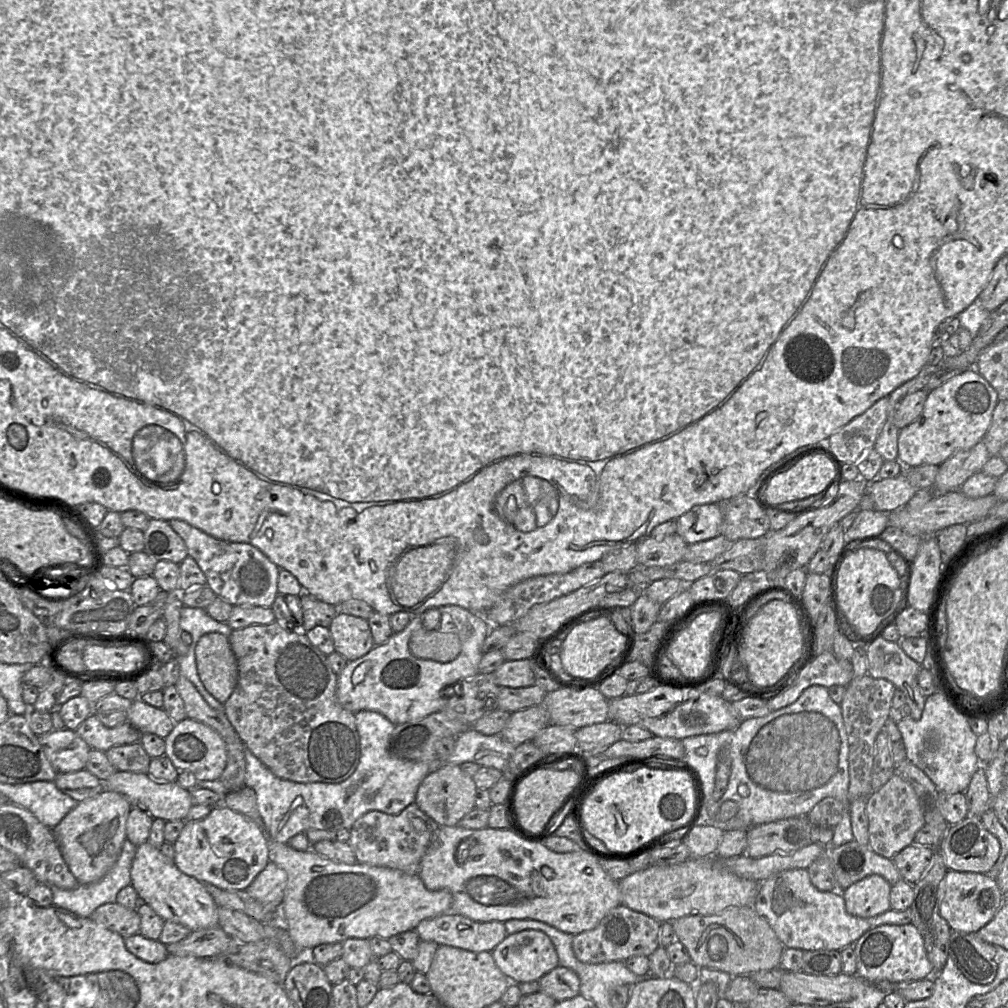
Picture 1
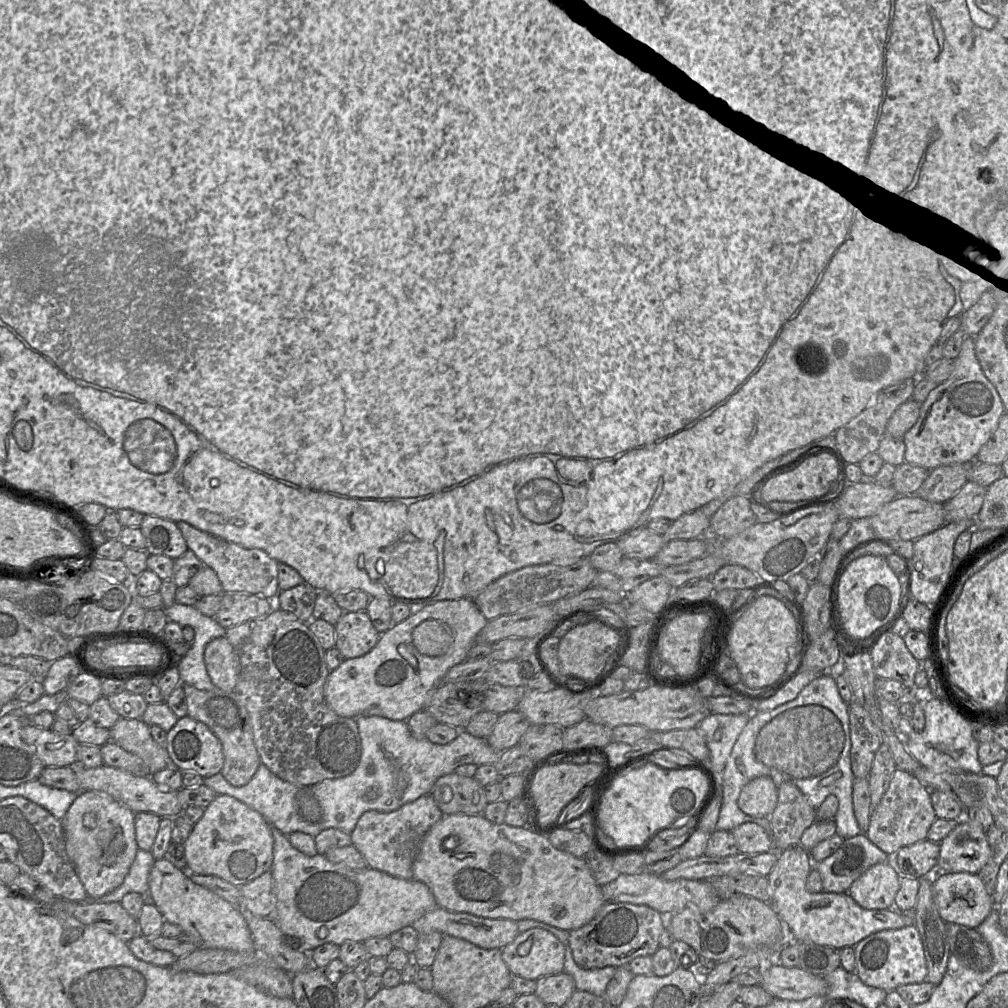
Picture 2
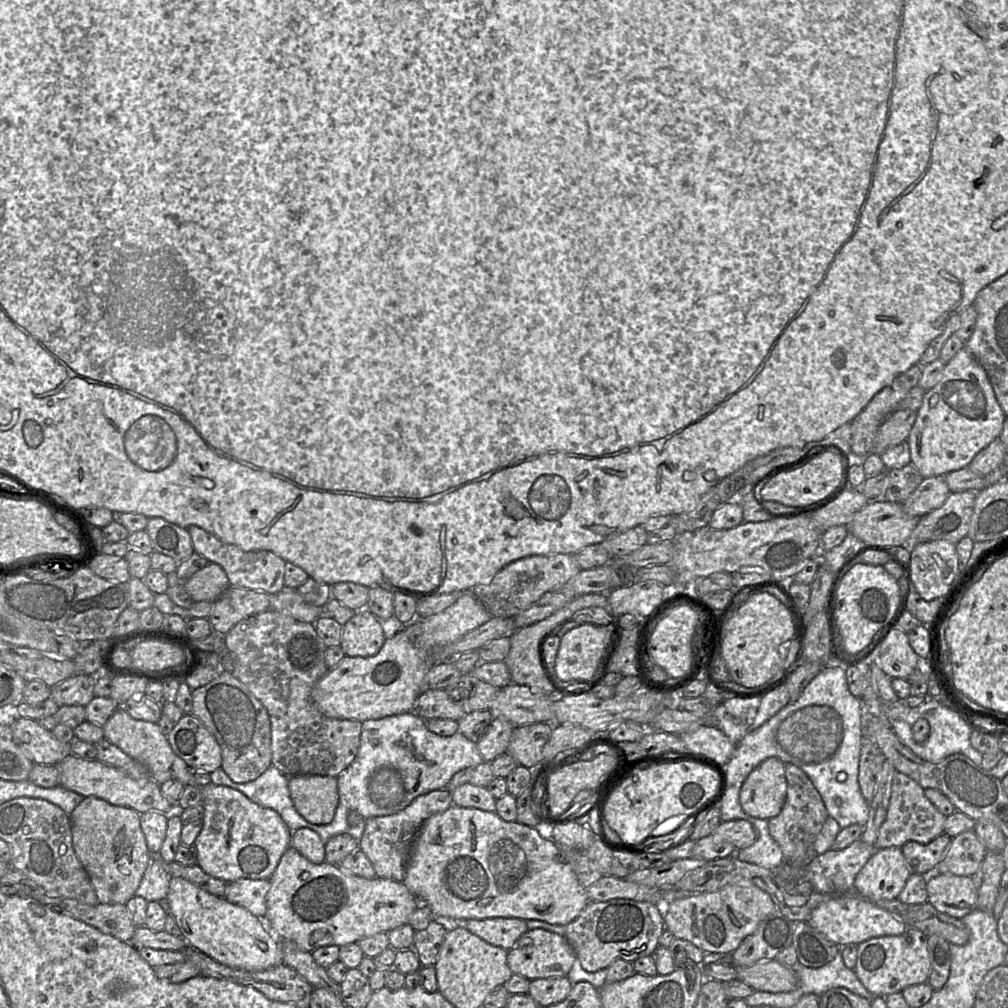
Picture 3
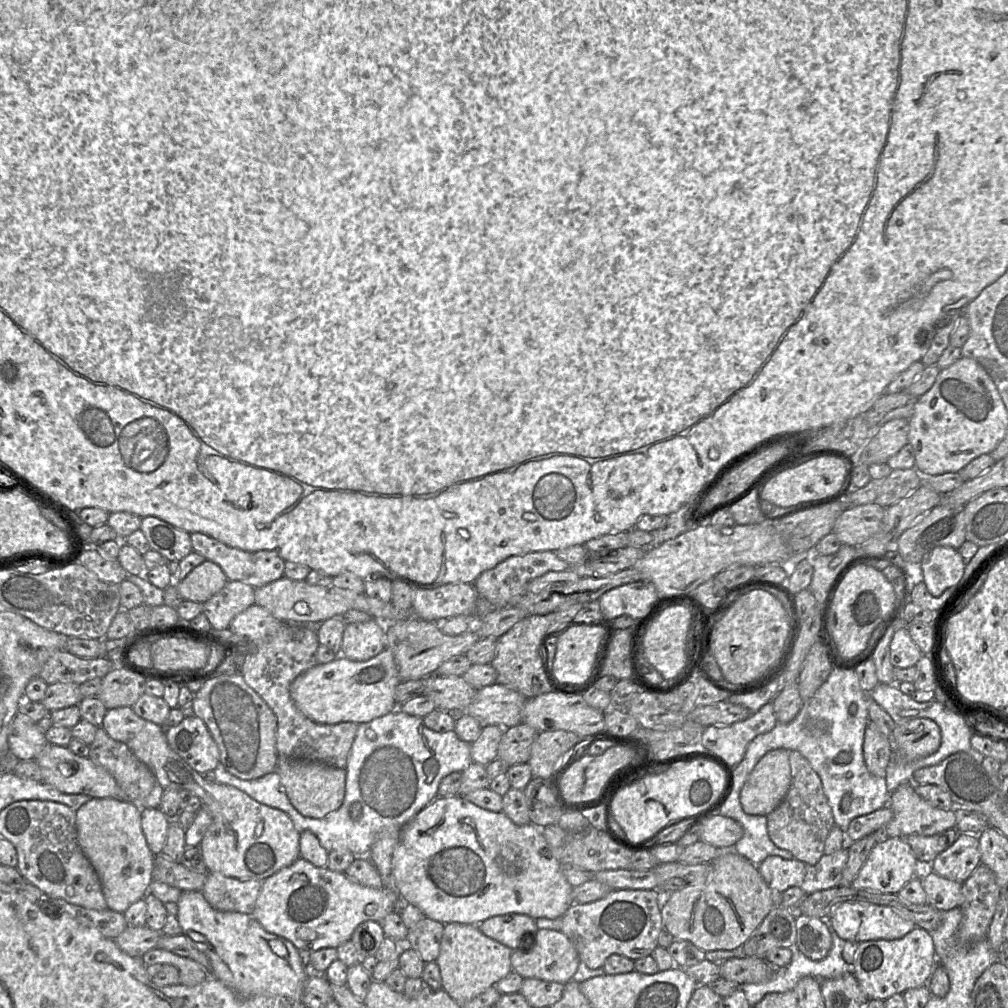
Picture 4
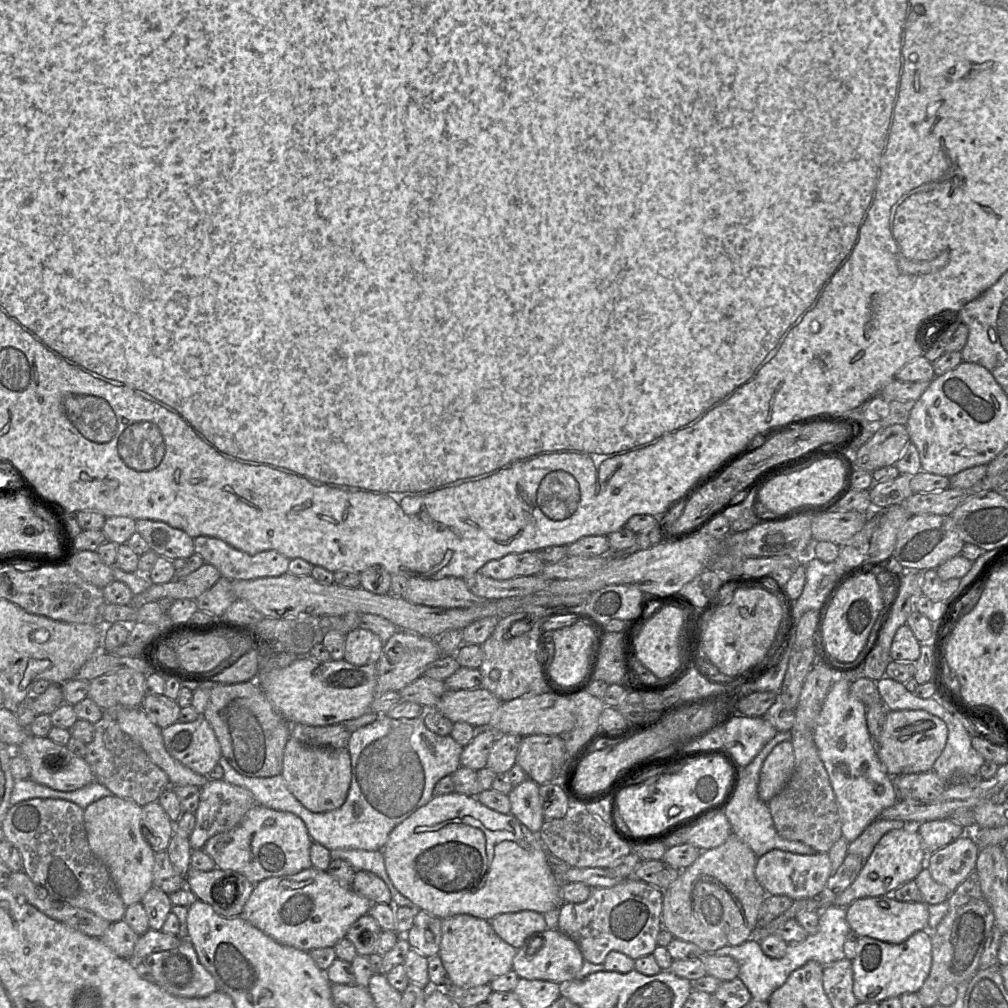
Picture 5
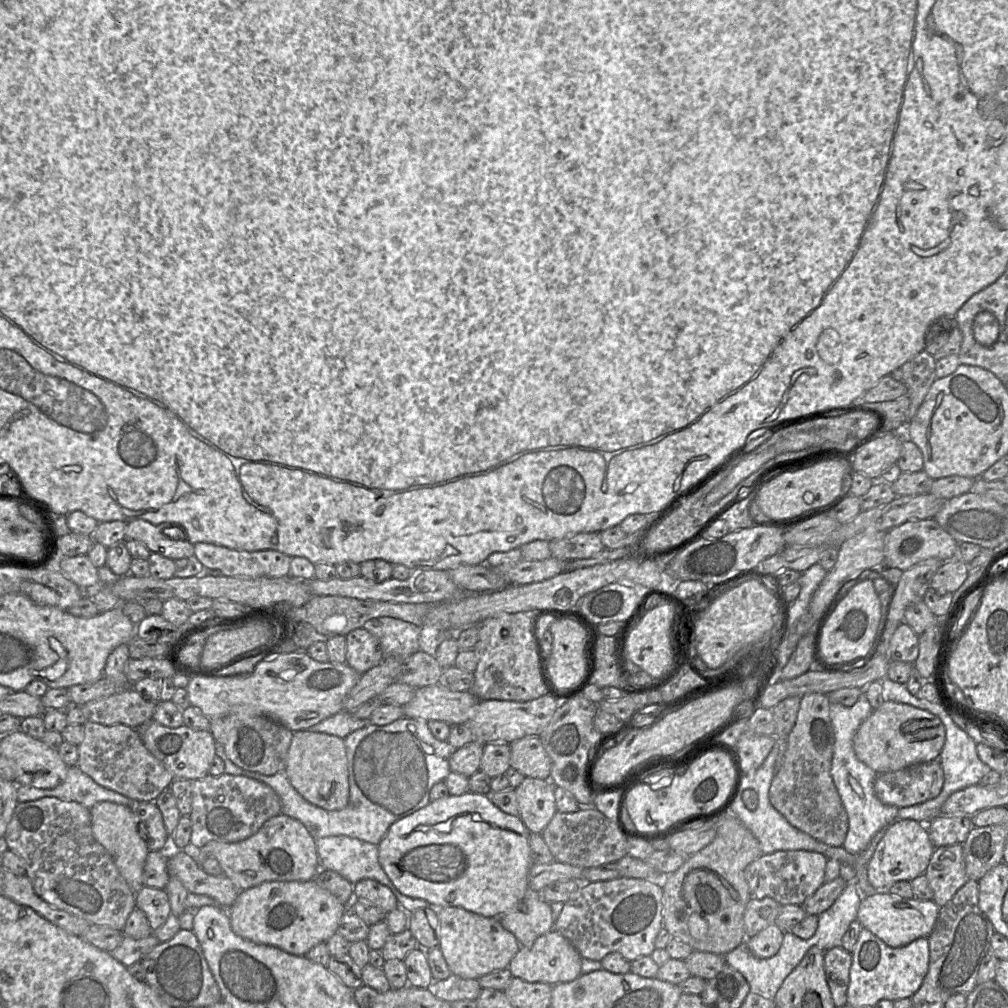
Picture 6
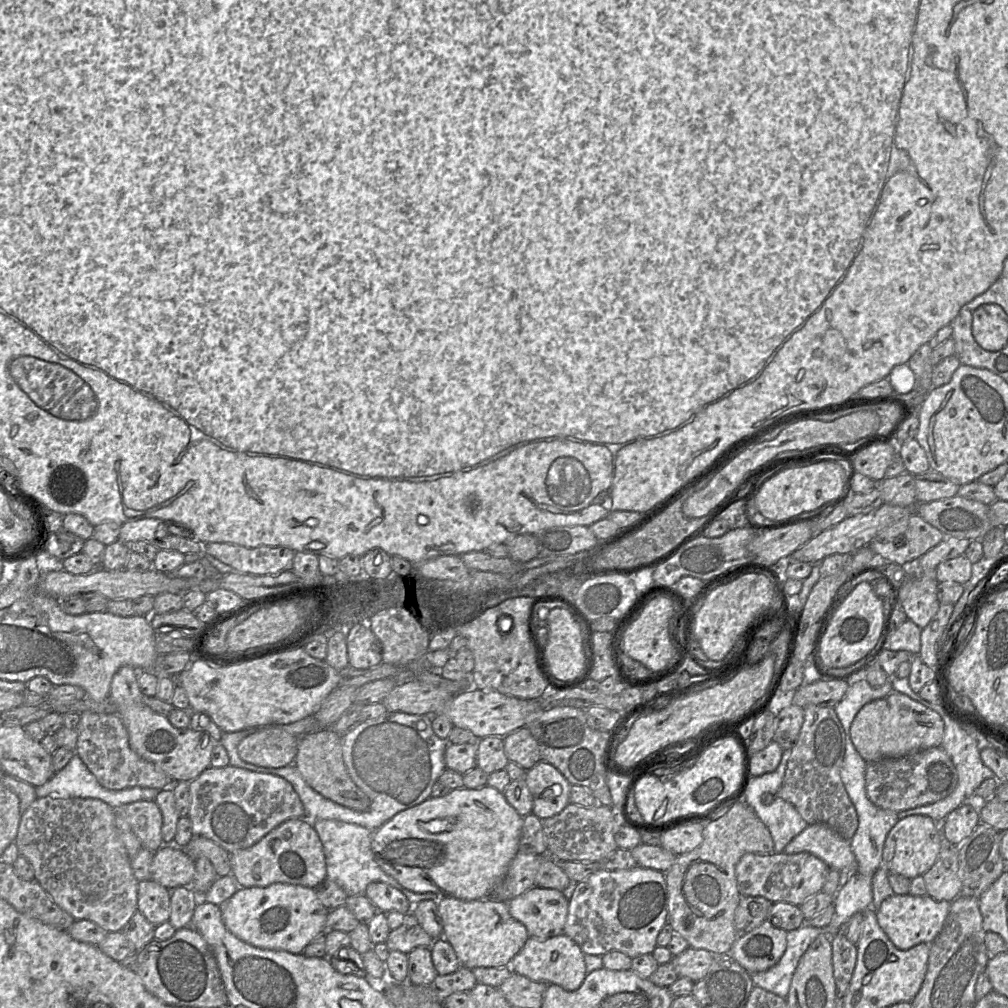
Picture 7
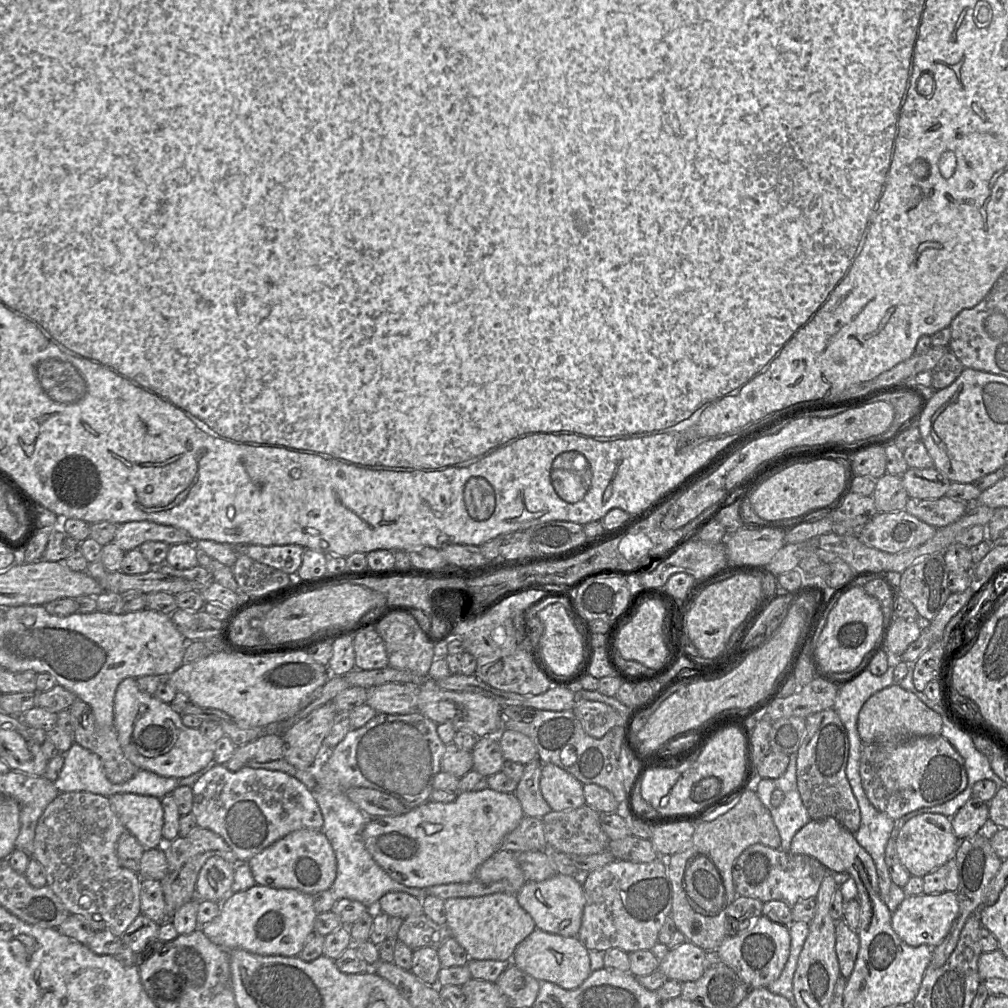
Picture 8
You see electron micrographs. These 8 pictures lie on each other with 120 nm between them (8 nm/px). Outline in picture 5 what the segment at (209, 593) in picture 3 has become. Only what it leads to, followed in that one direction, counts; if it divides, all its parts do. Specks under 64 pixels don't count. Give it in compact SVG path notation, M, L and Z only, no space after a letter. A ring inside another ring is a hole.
M203 564L186 577L174 578L164 584L150 584L143 593L134 596L131 605L137 607L142 603L157 602L162 598L196 600L212 588L221 577L217 568L210 564Z

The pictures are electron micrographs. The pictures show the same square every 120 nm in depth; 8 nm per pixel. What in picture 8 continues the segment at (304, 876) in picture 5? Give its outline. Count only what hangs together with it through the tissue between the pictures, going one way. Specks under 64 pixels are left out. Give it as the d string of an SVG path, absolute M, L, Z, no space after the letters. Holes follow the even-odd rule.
M262 885L231 894L221 911L201 928L203 933L224 950L242 949L259 955L297 956L314 932L317 916L312 895L291 888Z

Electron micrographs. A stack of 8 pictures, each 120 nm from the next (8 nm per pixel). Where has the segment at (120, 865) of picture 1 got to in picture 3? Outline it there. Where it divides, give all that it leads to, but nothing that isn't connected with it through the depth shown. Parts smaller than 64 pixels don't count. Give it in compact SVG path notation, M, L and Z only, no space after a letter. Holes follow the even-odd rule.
M152 856L136 895L148 902L165 899L169 892L171 878L165 870L164 861L159 856Z

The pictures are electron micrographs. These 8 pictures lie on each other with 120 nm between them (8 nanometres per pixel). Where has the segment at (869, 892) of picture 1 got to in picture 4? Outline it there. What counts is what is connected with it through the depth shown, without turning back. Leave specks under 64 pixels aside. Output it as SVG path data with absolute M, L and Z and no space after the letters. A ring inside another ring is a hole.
M887 838L872 848L851 886L897 894L921 868L931 868L931 863L918 861L906 838Z

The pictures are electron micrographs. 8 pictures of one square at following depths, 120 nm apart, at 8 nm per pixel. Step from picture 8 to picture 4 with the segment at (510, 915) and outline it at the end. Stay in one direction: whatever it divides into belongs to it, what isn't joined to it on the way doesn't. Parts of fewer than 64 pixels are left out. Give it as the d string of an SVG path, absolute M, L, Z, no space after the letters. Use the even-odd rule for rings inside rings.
M464 923L445 924L440 953L435 960L440 968L442 989L458 1003L465 1003L495 986L511 971L513 951L500 942L484 935L478 925Z

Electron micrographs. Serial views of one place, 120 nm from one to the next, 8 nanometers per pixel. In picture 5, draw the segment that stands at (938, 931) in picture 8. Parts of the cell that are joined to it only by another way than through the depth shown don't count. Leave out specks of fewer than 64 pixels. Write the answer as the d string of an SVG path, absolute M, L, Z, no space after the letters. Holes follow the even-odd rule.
M888 893L879 897L866 897L853 901L846 908L846 920L859 937L871 937L891 944L899 944L920 930L928 930L929 911L924 902L901 902Z

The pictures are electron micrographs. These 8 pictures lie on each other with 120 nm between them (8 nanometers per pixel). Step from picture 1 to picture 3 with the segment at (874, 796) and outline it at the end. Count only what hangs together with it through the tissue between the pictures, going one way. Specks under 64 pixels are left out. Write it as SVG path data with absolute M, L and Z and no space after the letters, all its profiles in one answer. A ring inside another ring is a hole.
M896 771L891 788L887 815L875 842L876 849L902 847L909 841L928 844L944 833L947 816L926 797L925 789L909 776Z

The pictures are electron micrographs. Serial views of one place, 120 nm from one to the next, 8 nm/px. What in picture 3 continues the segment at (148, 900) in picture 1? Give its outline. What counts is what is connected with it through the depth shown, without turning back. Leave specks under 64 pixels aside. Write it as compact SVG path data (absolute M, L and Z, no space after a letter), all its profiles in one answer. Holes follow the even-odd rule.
M181 877L170 879L166 897L170 910L189 947L232 968L265 970L283 963L280 939L267 927L264 919L224 897L208 893Z

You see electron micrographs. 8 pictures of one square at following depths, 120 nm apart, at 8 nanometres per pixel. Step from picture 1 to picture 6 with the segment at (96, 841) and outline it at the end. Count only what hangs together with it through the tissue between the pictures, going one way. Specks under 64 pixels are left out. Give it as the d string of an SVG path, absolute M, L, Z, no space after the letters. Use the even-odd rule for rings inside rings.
M102 801L91 809L91 827L94 838L109 852L115 865L134 893L138 893L144 886L144 865L149 848L146 841L139 835L139 819L132 808Z

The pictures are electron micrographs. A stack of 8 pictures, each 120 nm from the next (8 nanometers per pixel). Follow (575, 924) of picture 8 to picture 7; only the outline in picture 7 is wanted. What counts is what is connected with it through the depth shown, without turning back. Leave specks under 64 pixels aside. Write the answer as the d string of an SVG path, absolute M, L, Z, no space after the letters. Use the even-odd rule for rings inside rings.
M534 886L507 904L511 916L526 927L529 938L547 940L564 934L569 899L563 892Z

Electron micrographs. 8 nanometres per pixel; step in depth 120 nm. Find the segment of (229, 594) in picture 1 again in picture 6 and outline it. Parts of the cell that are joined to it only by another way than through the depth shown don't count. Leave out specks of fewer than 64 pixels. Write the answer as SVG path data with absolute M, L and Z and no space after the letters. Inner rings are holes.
M212 543L194 544L194 556L206 570L218 570L230 577L272 577L290 575L292 557L274 549L235 550Z

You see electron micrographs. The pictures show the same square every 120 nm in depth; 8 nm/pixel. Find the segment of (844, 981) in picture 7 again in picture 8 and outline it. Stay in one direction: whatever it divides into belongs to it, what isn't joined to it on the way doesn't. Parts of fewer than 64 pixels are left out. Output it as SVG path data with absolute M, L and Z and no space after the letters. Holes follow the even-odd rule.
M844 919L836 921L835 950L839 962L840 974L844 978L851 975L859 951L859 936L857 930L851 929Z

